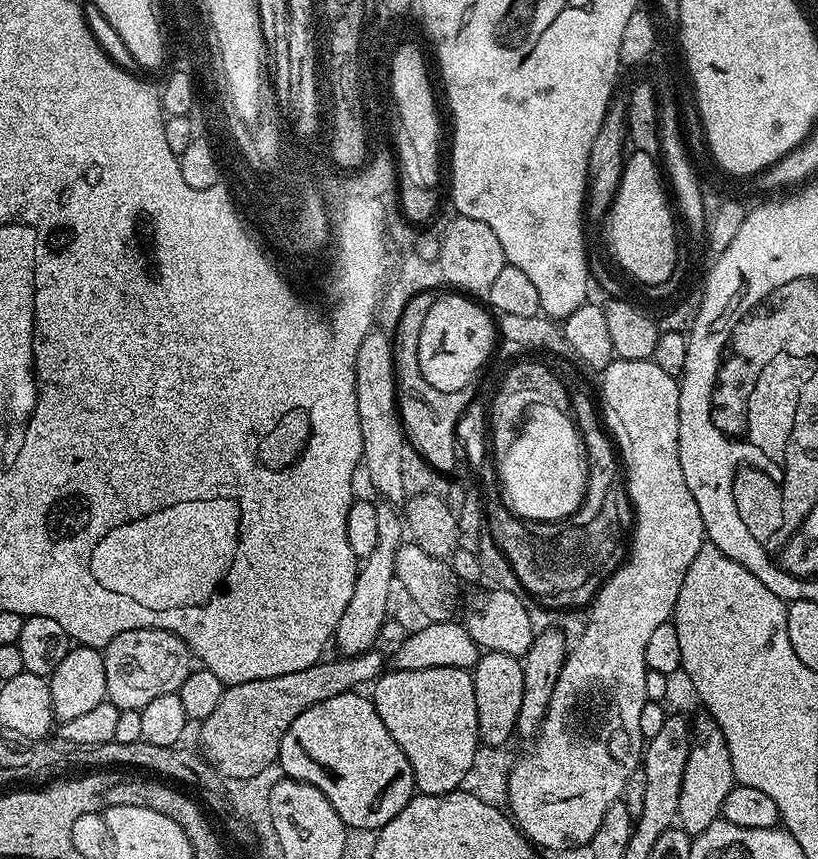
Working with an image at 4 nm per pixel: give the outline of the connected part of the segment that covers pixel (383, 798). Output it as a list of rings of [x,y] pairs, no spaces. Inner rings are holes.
[[[359,691],[338,694],[338,698],[326,698],[310,706],[286,730],[280,747],[278,768],[289,780],[301,780],[326,794],[326,798],[338,810],[338,818],[349,829],[370,828],[379,830],[389,824],[407,806],[414,795],[416,783],[410,762],[402,754],[402,746],[390,738],[386,722],[378,718],[378,710],[371,699]]]

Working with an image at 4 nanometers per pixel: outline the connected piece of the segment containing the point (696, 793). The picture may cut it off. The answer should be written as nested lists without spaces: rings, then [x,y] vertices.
[[[700,714],[692,724],[692,749],[686,758],[686,770],[682,774],[682,794],[678,798],[678,824],[696,837],[706,826],[721,819],[722,802],[734,787],[736,775],[732,769],[730,750],[722,730],[712,721],[711,716]]]

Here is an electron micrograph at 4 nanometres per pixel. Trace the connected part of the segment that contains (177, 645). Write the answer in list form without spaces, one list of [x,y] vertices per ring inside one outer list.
[[[135,628],[118,634],[103,649],[106,666],[107,703],[120,711],[134,711],[161,694],[179,692],[192,673],[194,657],[182,638],[161,628]]]

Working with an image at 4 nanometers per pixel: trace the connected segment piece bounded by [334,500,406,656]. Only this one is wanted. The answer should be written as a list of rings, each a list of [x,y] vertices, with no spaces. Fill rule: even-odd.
[[[380,500],[375,508],[376,526],[378,527],[375,543],[371,545],[370,553],[363,557],[356,573],[354,594],[342,610],[342,618],[338,618],[335,647],[341,648],[344,656],[361,656],[363,652],[373,651],[377,647],[376,639],[380,636],[384,624],[388,620],[386,600],[389,597],[390,582],[395,577],[396,551],[405,539],[403,517],[395,503]]]

